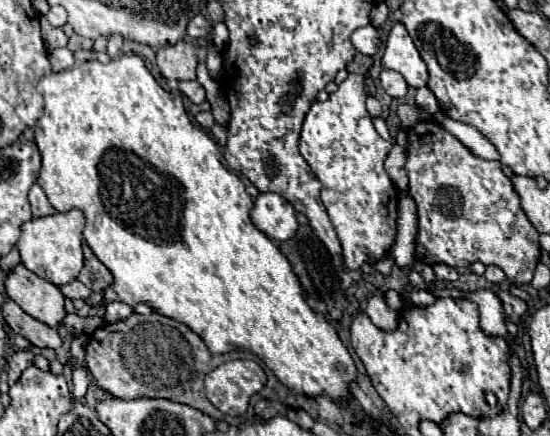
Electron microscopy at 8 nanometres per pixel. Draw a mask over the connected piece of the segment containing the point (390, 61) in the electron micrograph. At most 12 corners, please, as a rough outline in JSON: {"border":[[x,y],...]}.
{"border":[[401,22],[381,62],[413,88],[427,86],[427,66]]}

